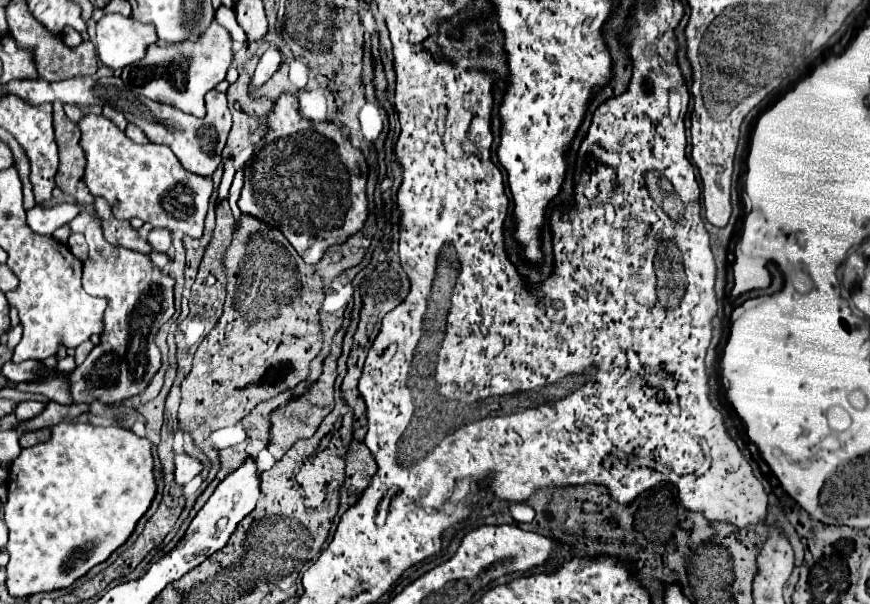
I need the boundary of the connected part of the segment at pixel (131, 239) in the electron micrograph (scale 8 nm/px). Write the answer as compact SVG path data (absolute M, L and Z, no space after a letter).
M95 198L93 206L95 206L95 212L103 220L103 234L109 242L117 246L129 246L129 250L141 250L143 254L149 254L153 250L147 238L139 234L139 230L135 230L127 220L117 220L113 216L111 206L109 202L105 202L105 198Z

